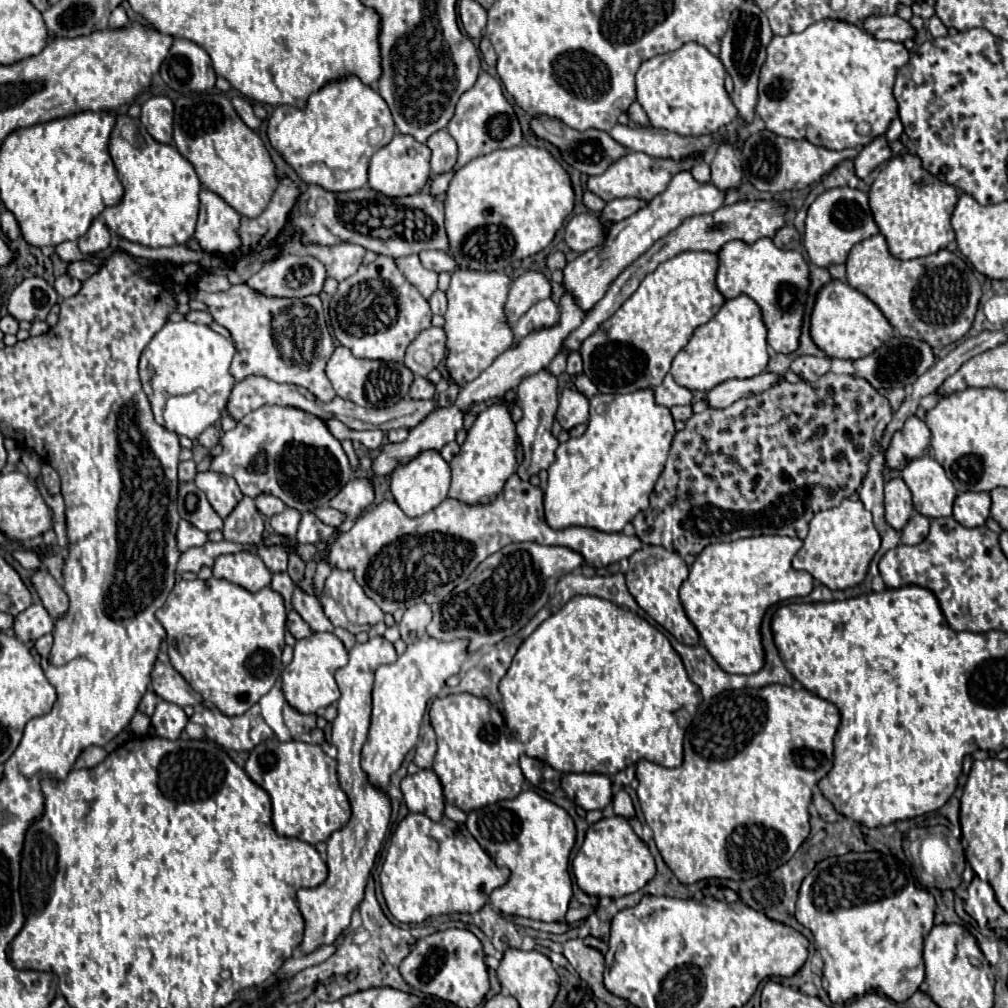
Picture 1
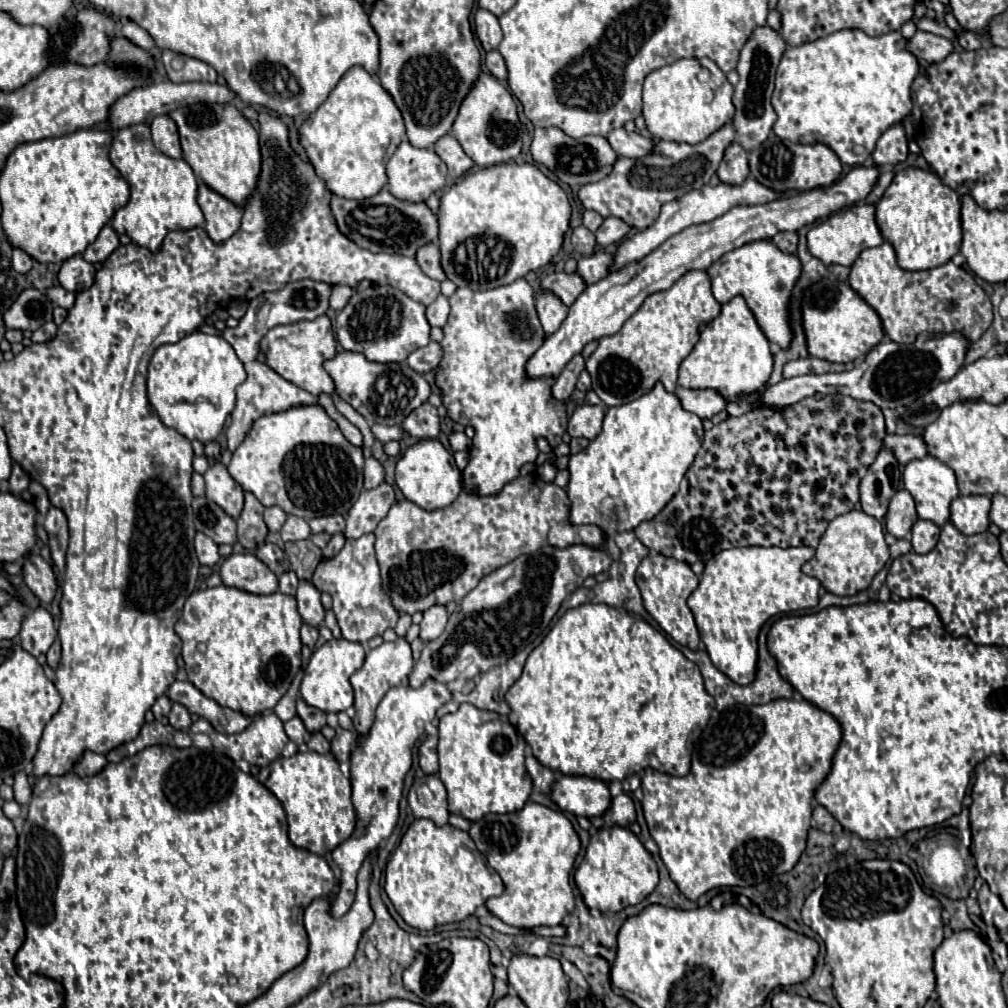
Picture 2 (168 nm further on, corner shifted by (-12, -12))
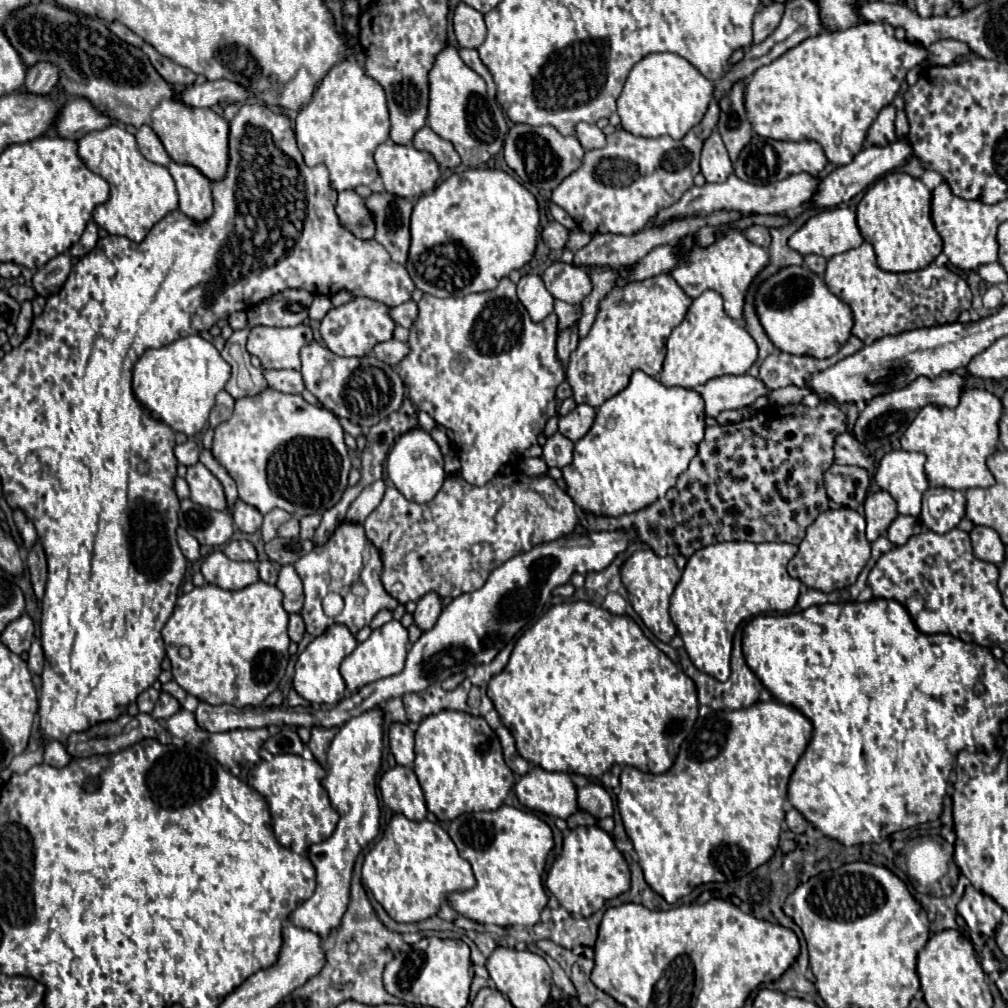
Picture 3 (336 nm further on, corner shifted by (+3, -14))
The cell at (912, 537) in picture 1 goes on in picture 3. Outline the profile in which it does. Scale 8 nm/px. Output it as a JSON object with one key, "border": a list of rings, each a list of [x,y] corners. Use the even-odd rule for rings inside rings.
{"border":[[[898,516],[888,528],[888,540],[896,546],[904,546],[914,534],[922,532],[922,524],[914,516]]]}

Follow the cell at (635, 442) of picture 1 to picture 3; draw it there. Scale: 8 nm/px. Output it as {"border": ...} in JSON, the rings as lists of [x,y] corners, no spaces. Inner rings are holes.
{"border":[[[642,370],[632,374],[624,392],[606,400],[590,432],[576,442],[574,458],[562,468],[566,492],[584,512],[622,516],[666,496],[678,474],[688,468],[704,438],[704,402],[686,388],[668,388]]]}

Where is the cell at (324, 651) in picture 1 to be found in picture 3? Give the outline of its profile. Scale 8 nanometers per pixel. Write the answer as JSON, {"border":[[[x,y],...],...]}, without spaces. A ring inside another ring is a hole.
{"border":[[[334,624],[326,634],[314,638],[298,656],[294,666],[294,690],[310,704],[338,704],[344,698],[346,684],[338,672],[340,662],[356,648],[356,638],[342,624]]]}

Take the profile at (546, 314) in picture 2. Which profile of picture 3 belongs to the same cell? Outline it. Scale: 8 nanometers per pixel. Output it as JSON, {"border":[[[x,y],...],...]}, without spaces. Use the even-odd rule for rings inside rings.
{"border":[[[534,274],[522,276],[518,282],[518,298],[528,310],[532,322],[542,322],[552,314],[554,298],[544,288],[544,282],[540,280],[540,276],[534,276]]]}

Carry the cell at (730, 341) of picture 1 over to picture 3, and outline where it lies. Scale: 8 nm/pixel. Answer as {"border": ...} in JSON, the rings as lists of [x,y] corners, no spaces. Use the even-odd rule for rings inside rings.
{"border":[[[712,290],[692,300],[688,316],[680,326],[672,330],[666,342],[668,352],[664,360],[664,370],[660,374],[660,382],[664,386],[680,386],[692,390],[710,378],[718,378],[724,374],[748,374],[750,366],[758,358],[756,342],[742,324],[736,324],[736,320],[732,320],[724,312],[722,304],[722,296]]]}

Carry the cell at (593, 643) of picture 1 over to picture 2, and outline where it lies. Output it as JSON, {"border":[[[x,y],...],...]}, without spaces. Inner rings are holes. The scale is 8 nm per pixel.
{"border":[[[583,604],[577,608],[567,610],[557,624],[549,630],[549,634],[543,638],[543,642],[529,654],[523,674],[519,676],[519,680],[509,688],[509,696],[505,696],[505,700],[509,702],[513,714],[517,716],[517,730],[525,730],[523,738],[525,742],[531,746],[535,758],[557,772],[563,774],[573,774],[573,776],[589,776],[589,778],[601,778],[601,780],[623,780],[627,774],[635,774],[641,772],[645,768],[655,768],[659,772],[671,774],[671,776],[685,776],[689,774],[689,766],[691,766],[691,752],[687,748],[687,738],[693,730],[693,726],[704,728],[709,719],[713,708],[715,708],[715,700],[707,694],[705,686],[703,686],[703,678],[701,672],[697,668],[695,662],[687,660],[675,646],[671,646],[667,642],[667,638],[655,630],[651,624],[647,624],[645,620],[639,620],[623,610],[615,610],[611,606],[603,606],[603,604]]]}

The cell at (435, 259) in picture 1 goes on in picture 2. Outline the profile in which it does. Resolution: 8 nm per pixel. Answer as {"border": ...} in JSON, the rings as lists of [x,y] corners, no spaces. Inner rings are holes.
{"border":[[[429,242],[427,246],[421,246],[417,250],[417,256],[415,256],[419,268],[433,280],[439,280],[443,282],[445,280],[445,272],[441,268],[441,262],[439,262],[439,246],[435,242]]]}

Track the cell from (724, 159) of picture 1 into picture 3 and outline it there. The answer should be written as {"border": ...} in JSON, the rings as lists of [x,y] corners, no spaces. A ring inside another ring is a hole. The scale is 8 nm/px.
{"border":[[[714,132],[702,148],[702,158],[700,158],[700,170],[706,178],[706,182],[724,182],[732,172],[732,162],[728,158],[728,150],[720,138],[718,132]]]}

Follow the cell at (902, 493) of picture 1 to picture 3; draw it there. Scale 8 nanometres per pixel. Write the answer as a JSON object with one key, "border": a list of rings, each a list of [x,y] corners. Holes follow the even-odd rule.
{"border":[[[884,490],[870,494],[864,502],[864,510],[866,510],[866,524],[868,524],[866,526],[868,542],[874,542],[878,536],[884,536],[890,524],[898,516],[896,500]]]}

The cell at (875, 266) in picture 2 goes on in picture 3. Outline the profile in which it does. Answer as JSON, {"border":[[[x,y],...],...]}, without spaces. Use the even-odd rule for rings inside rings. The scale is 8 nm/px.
{"border":[[[868,242],[830,258],[824,278],[828,288],[852,308],[852,334],[858,336],[864,344],[872,344],[880,336],[888,336],[892,332],[902,332],[908,328],[954,324],[958,322],[962,310],[972,308],[970,288],[958,274],[950,272],[946,266],[940,268],[932,262],[916,272],[892,274],[876,264],[874,248]]]}

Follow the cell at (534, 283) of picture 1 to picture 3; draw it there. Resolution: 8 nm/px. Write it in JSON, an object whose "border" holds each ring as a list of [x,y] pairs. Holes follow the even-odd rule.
{"border":[[[554,262],[552,266],[548,266],[542,274],[542,280],[546,284],[546,290],[554,298],[572,304],[580,304],[592,292],[592,282],[588,274],[564,262]]]}

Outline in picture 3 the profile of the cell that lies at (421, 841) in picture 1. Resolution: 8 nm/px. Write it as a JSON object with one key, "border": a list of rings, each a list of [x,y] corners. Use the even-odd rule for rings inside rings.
{"border":[[[396,814],[380,842],[366,854],[362,882],[392,920],[412,924],[436,916],[452,892],[472,890],[476,878],[468,860],[458,854],[456,844],[440,824],[414,822]]]}

